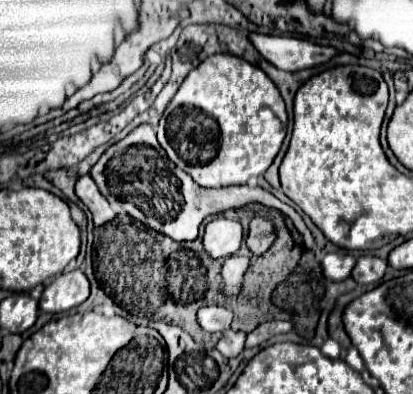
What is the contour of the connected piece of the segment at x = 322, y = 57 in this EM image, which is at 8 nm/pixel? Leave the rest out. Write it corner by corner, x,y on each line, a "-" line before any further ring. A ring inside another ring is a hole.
249,33
247,35
253,47
283,71
301,71
321,63
327,63
335,51
331,47
323,47
305,39
283,37
283,35
263,35
263,33

